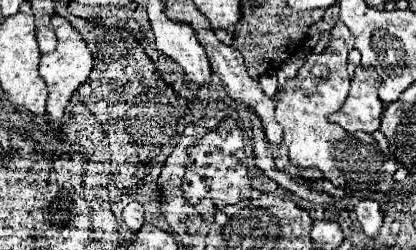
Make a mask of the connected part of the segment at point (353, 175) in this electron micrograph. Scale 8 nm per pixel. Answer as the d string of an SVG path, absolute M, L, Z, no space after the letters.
M337 22L331 34L333 40L329 48L323 54L309 56L299 68L297 76L287 80L285 86L277 92L275 118L283 126L285 144L289 146L289 160L303 168L319 168L337 188L349 186L351 190L361 192L391 192L395 186L393 174L397 170L395 158L385 156L371 134L349 134L339 124L331 124L327 120L327 114L338 111L347 98L347 52L355 42L349 28L341 22Z

